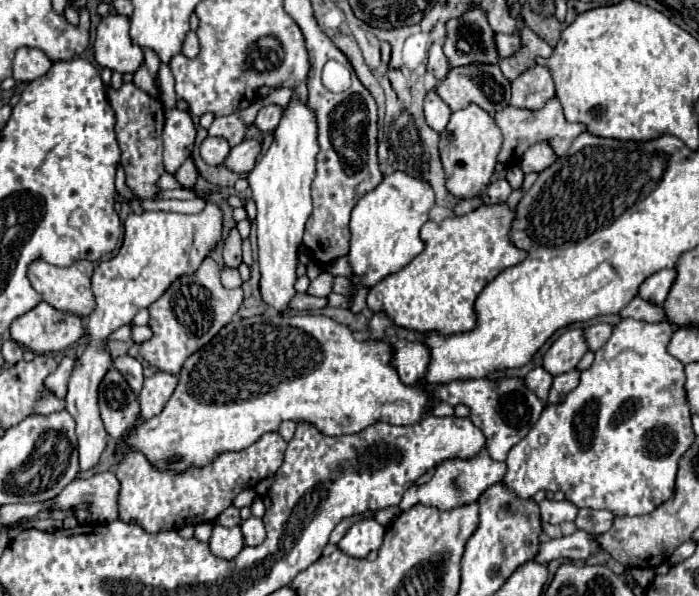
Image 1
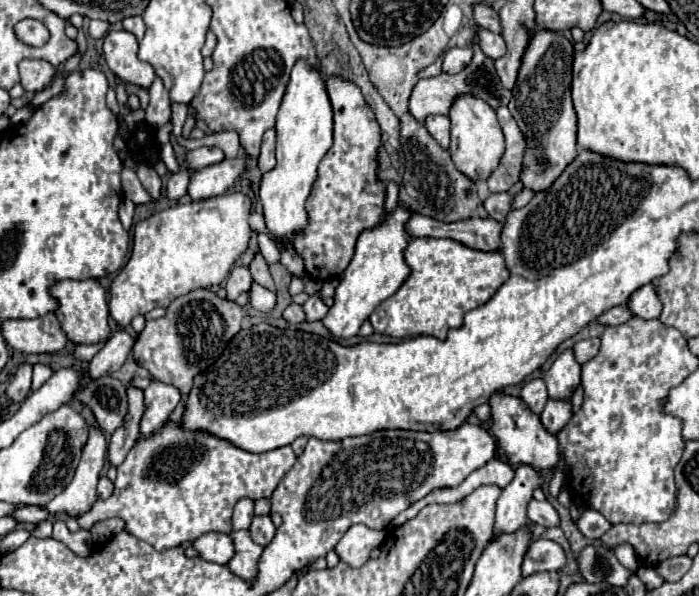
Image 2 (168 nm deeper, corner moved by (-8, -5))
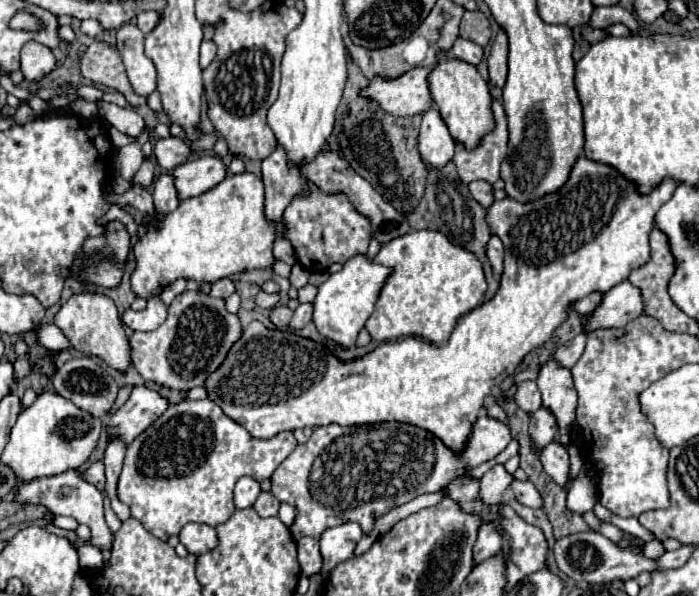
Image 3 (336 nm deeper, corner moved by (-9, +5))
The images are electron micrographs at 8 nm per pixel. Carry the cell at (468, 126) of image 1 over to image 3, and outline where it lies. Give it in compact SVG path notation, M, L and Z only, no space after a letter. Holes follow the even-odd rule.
M441 55L435 71L429 75L429 83L431 97L445 125L449 127L449 133L455 139L455 143L461 143L465 149L475 149L475 145L479 145L479 141L483 141L483 137L491 133L491 129L495 129L495 117L491 113L493 99L487 81L477 73L473 65L457 59L445 61Z

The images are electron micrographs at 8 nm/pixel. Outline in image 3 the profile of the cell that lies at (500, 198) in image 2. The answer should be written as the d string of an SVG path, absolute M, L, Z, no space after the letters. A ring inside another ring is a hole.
M473 181L473 183L469 185L469 189L471 189L471 195L473 195L485 209L489 209L489 207L493 205L493 201L495 201L495 197L493 197L493 187L491 187L487 181Z

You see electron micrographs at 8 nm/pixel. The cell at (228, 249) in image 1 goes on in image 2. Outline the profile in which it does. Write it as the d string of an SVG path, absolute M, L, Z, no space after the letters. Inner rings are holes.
M234 267L228 281L226 281L226 299L228 301L236 301L236 297L244 291L248 291L252 285L252 277L250 271L246 267Z

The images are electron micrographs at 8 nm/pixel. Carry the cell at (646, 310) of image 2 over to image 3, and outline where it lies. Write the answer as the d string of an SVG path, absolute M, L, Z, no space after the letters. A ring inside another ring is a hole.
M629 281L615 285L603 295L603 303L587 317L587 331L599 327L625 327L631 319L643 313L643 293Z

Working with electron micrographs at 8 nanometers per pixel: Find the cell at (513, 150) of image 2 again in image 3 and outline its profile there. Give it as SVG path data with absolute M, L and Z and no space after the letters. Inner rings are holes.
M497 99L493 101L493 115L497 129L489 133L477 149L467 151L463 145L457 145L455 149L453 161L457 165L457 173L463 183L473 183L473 181L495 183L499 179L499 167L507 155L509 133L507 133L507 115L503 111L503 103Z

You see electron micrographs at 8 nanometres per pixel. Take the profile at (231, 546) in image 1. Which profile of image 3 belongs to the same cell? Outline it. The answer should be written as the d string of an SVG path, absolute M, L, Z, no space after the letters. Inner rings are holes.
M187 523L181 529L179 539L187 547L187 551L193 555L207 553L207 551L215 549L215 545L219 545L219 537L217 537L215 529L209 525L201 525L201 523Z

